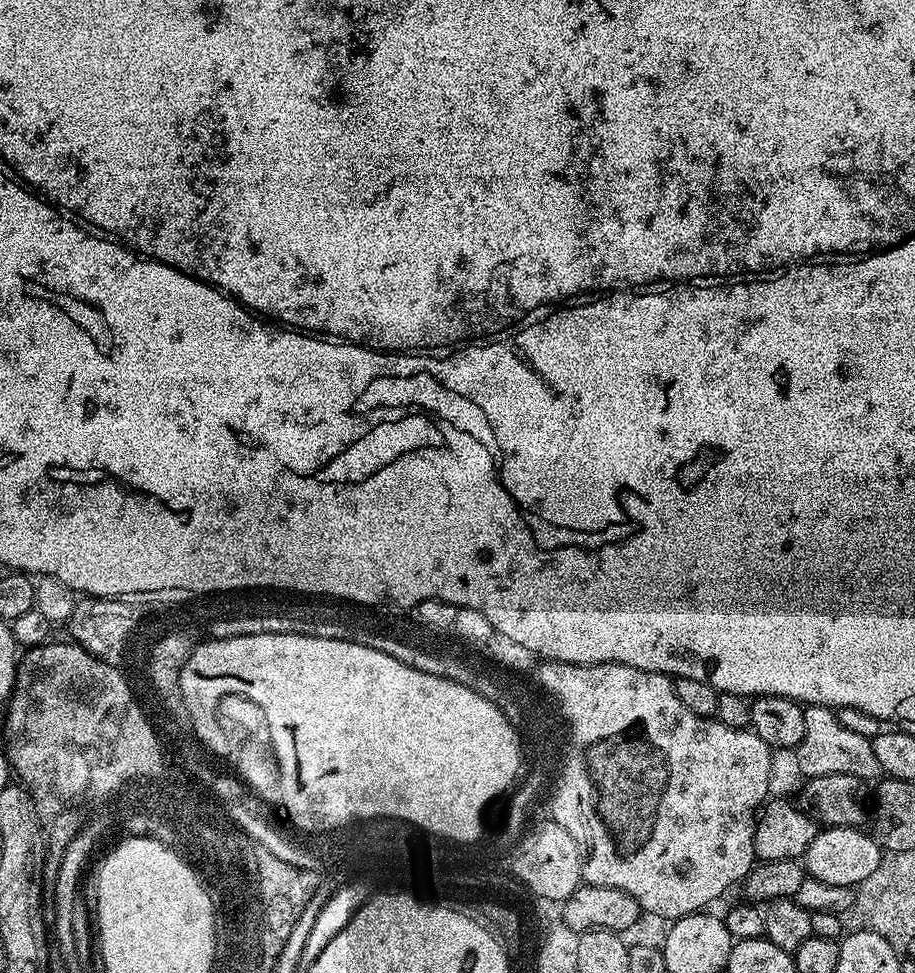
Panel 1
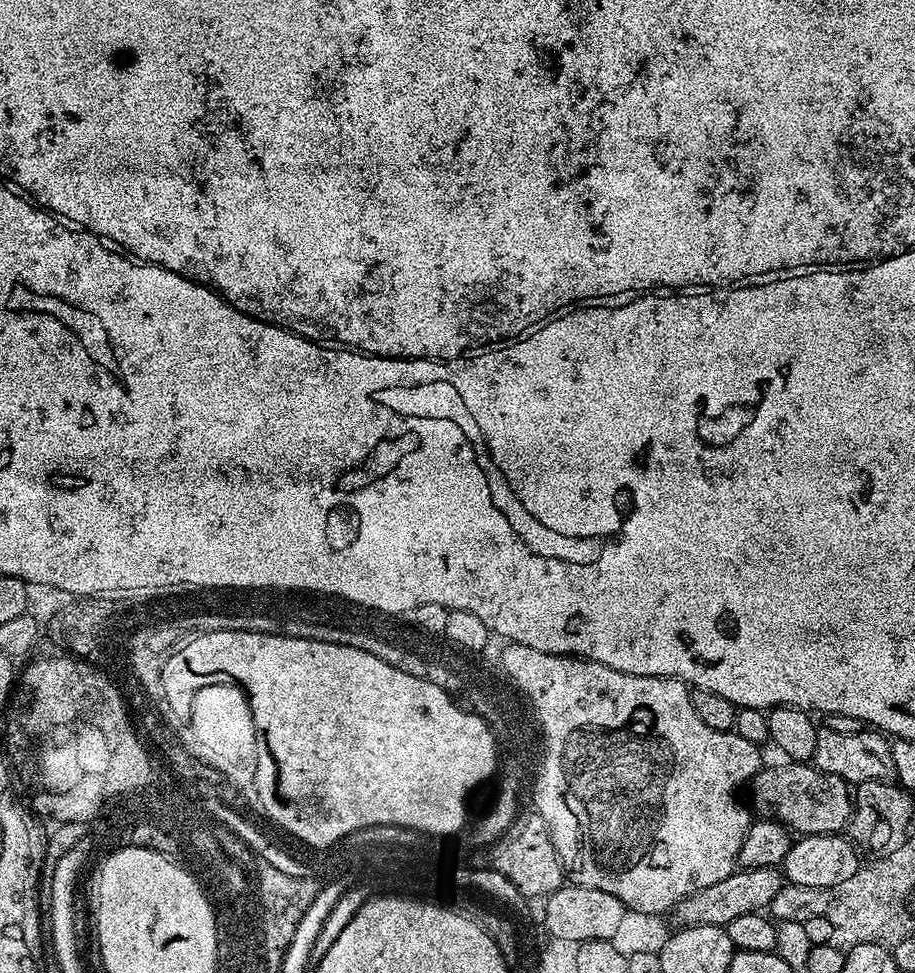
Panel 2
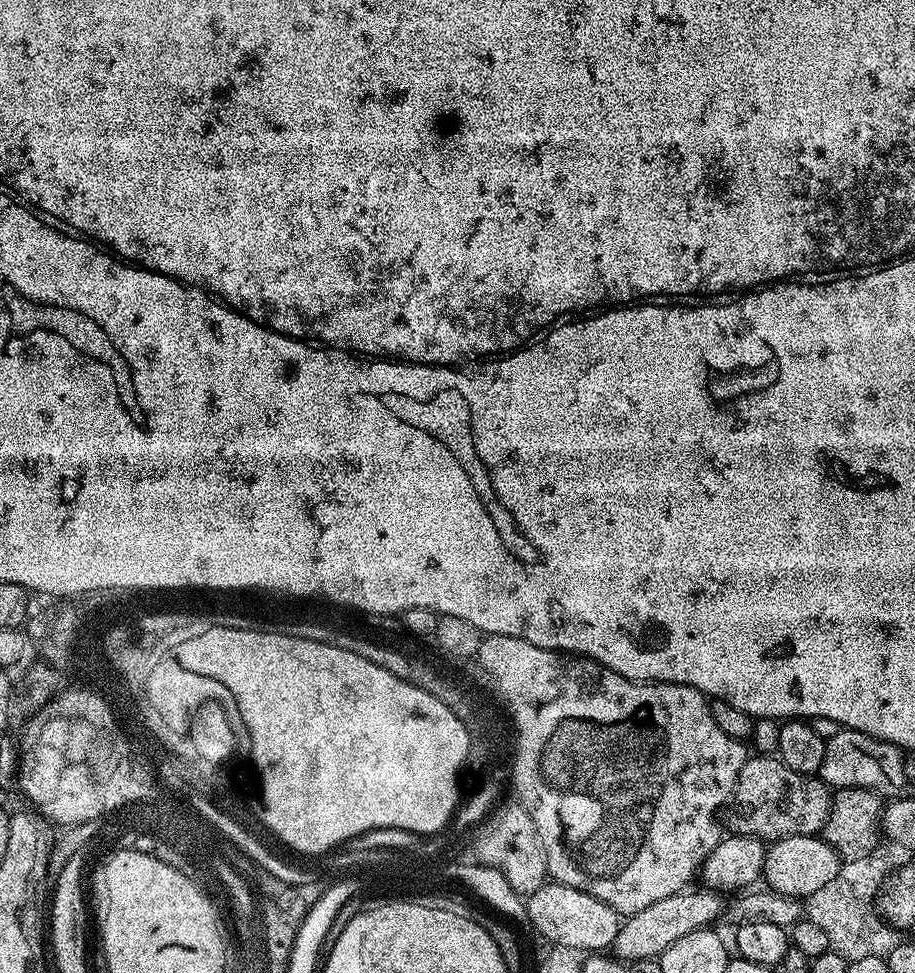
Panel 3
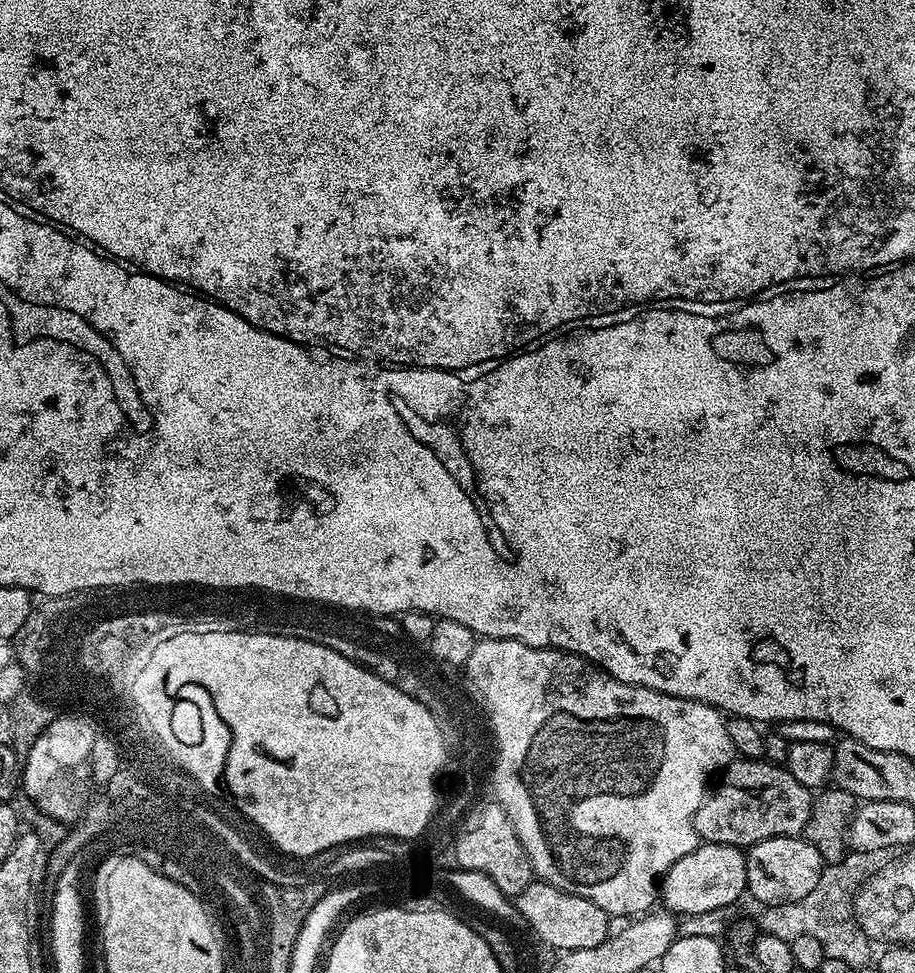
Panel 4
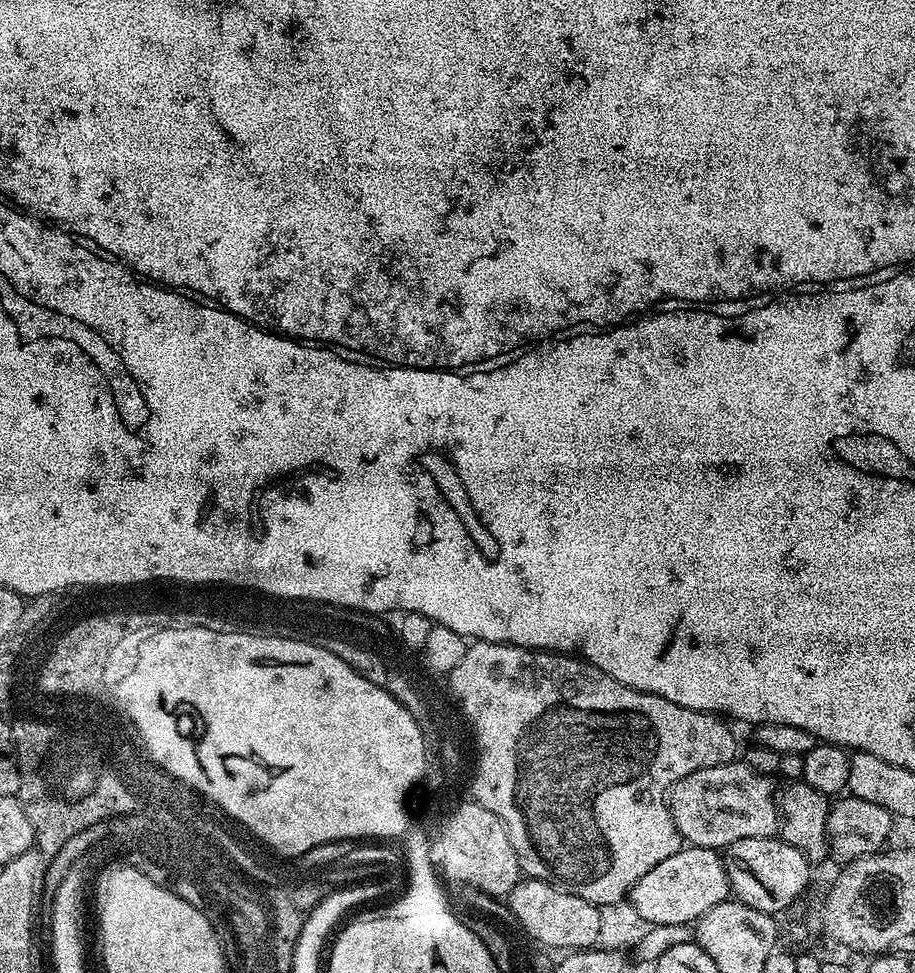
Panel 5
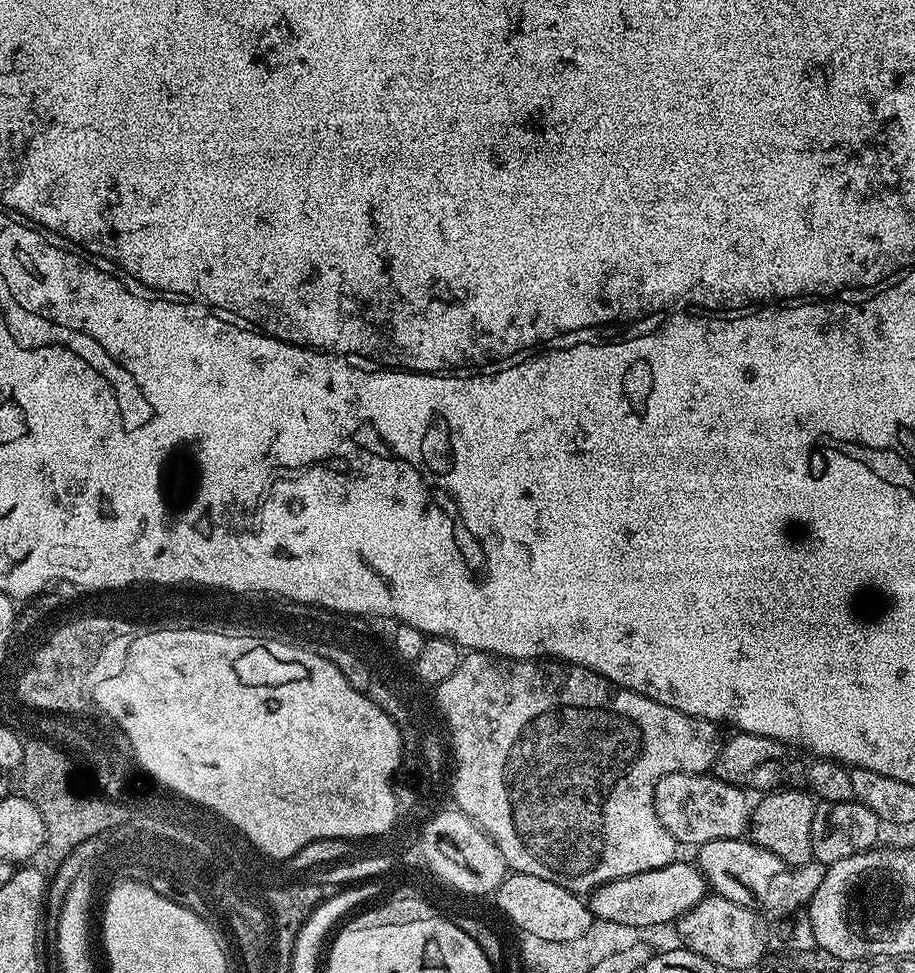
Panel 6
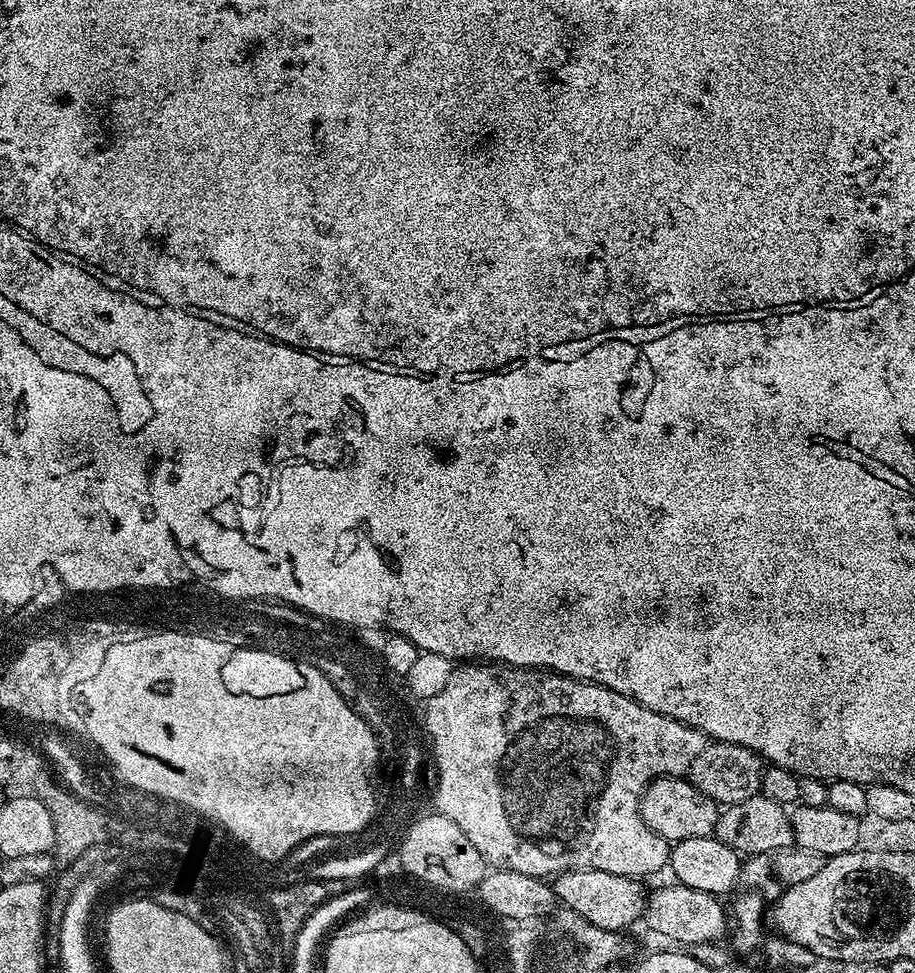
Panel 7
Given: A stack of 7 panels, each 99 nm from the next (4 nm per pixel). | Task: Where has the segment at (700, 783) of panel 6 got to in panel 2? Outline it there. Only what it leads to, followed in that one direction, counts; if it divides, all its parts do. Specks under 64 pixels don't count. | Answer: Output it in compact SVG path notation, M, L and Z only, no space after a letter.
M792 762L787 766L789 768L764 766L752 777L751 807L763 819L776 820L800 836L834 836L843 833L852 817L854 792L848 781L829 772L819 772L808 762Z

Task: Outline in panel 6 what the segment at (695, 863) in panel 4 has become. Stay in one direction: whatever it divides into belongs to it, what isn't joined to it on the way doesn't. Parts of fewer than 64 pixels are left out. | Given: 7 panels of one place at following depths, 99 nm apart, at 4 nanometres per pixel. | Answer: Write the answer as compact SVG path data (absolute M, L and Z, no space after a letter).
M673 862L662 866L658 870L646 870L642 874L634 874L626 878L618 878L609 884L603 884L590 896L590 907L596 920L614 922L626 927L658 926L659 924L672 924L680 916L699 902L706 895L706 881L695 863L680 864Z

